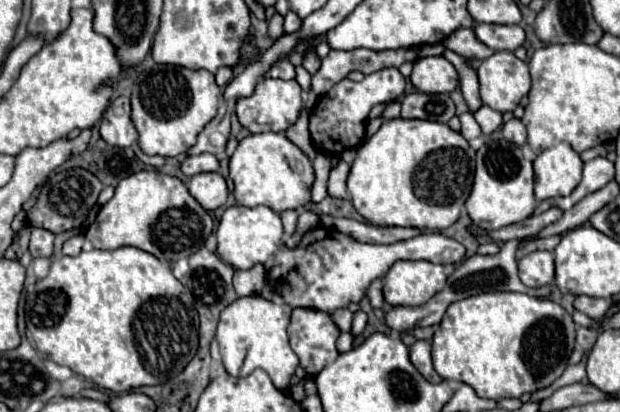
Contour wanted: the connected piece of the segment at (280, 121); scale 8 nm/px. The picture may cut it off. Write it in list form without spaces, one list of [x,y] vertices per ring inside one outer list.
[[[264,78],[258,82],[254,94],[240,98],[236,104],[236,116],[244,128],[248,128],[252,134],[256,132],[284,132],[288,126],[292,126],[300,114],[302,108],[302,88],[296,80],[274,80]]]

